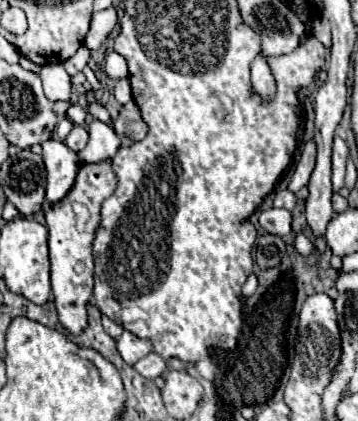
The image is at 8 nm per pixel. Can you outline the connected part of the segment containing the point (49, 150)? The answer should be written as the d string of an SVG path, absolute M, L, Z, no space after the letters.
M49 139L41 143L43 161L47 167L47 195L45 205L55 205L55 201L63 201L67 189L75 183L75 173L79 171L77 153L73 153L63 141Z

